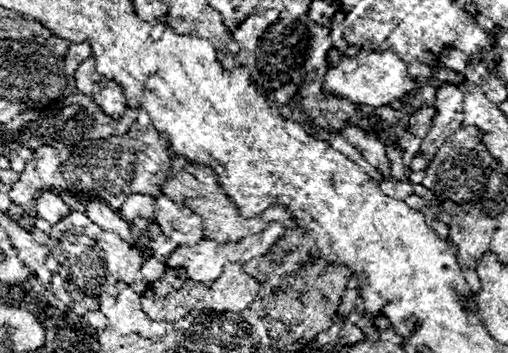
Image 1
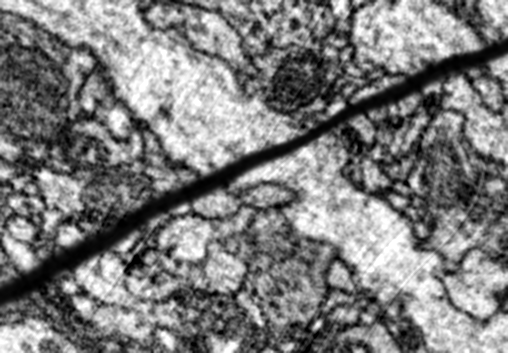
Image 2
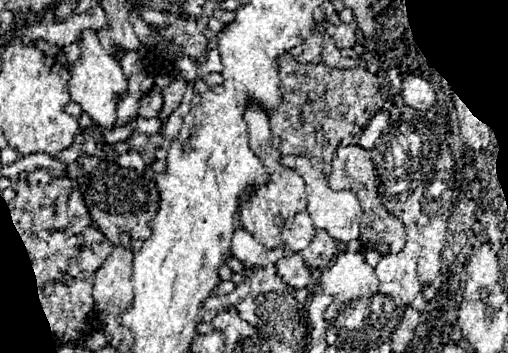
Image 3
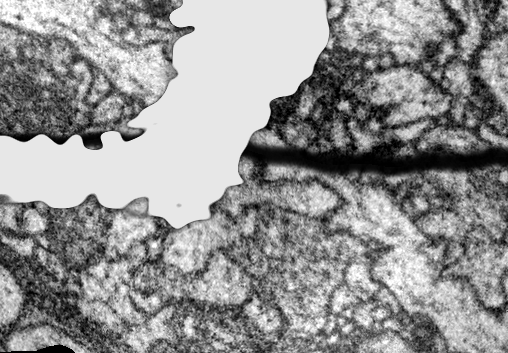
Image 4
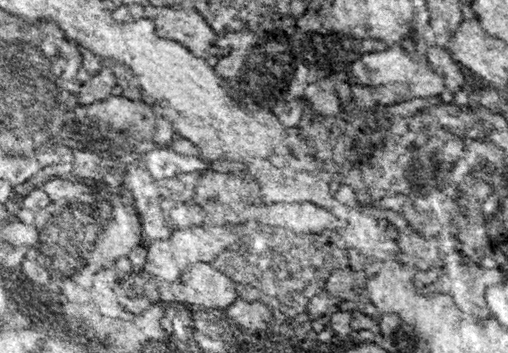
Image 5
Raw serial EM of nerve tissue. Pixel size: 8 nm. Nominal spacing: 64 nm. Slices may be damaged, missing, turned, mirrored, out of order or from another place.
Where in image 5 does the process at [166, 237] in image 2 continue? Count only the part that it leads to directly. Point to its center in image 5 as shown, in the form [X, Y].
[167, 258]

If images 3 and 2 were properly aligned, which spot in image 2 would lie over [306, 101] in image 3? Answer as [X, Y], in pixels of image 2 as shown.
[293, 250]

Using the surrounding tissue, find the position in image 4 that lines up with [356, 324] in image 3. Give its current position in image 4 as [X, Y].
[77, 221]

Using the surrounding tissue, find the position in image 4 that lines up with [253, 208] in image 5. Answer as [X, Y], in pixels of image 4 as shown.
[266, 187]

